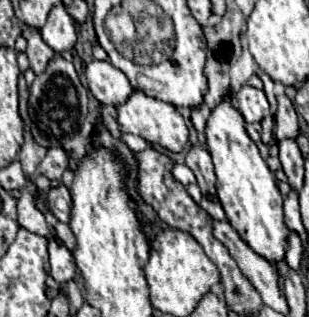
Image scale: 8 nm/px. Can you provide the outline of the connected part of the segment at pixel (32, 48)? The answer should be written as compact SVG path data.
M25 28L23 30L23 36L27 38L29 46L27 46L27 58L29 58L29 64L31 64L31 70L35 74L43 74L43 70L47 68L47 62L51 62L51 58L55 56L55 52L41 40L41 34L37 30L31 30L31 28Z

